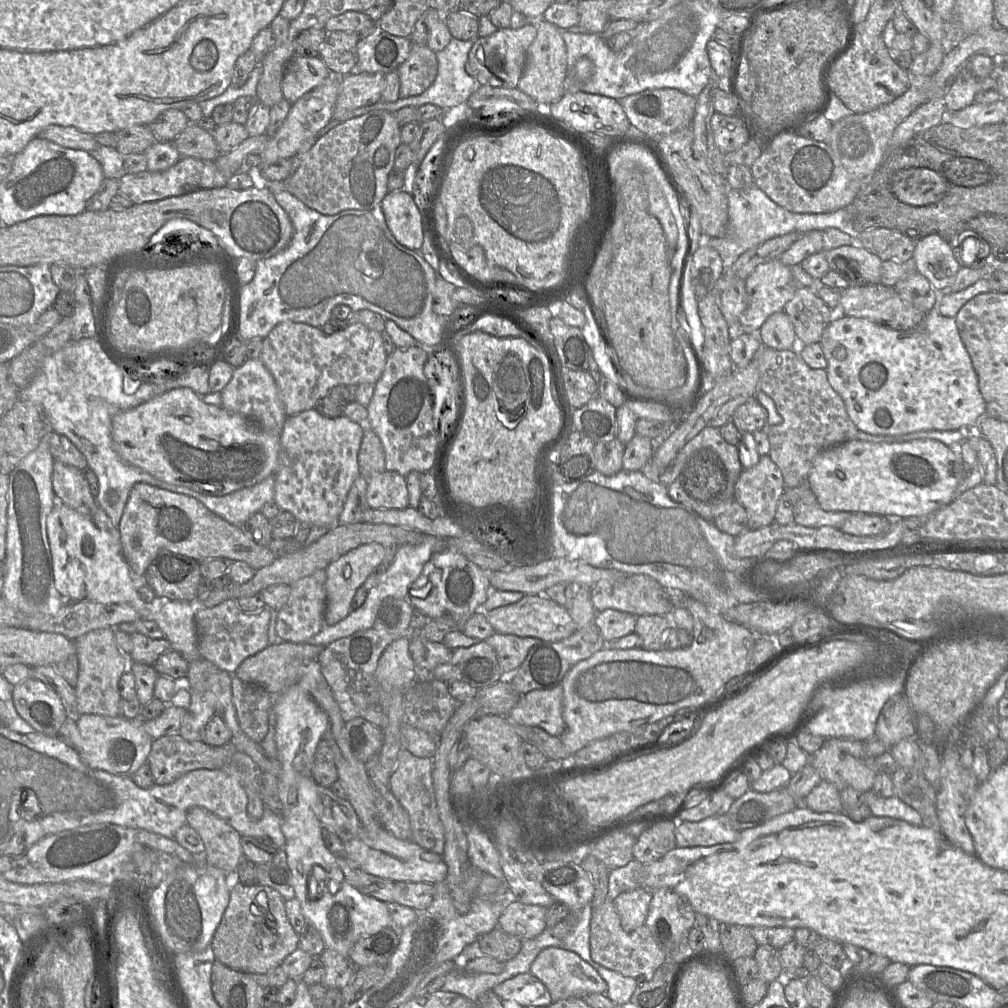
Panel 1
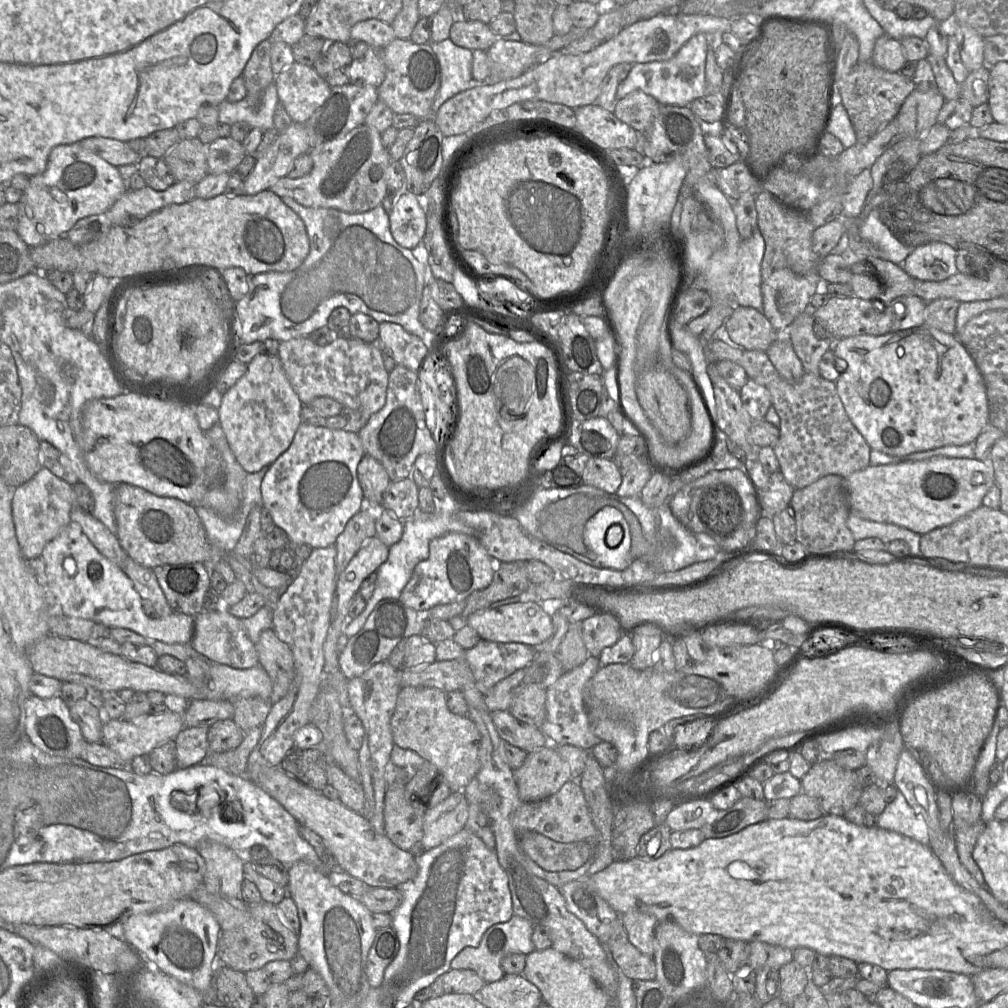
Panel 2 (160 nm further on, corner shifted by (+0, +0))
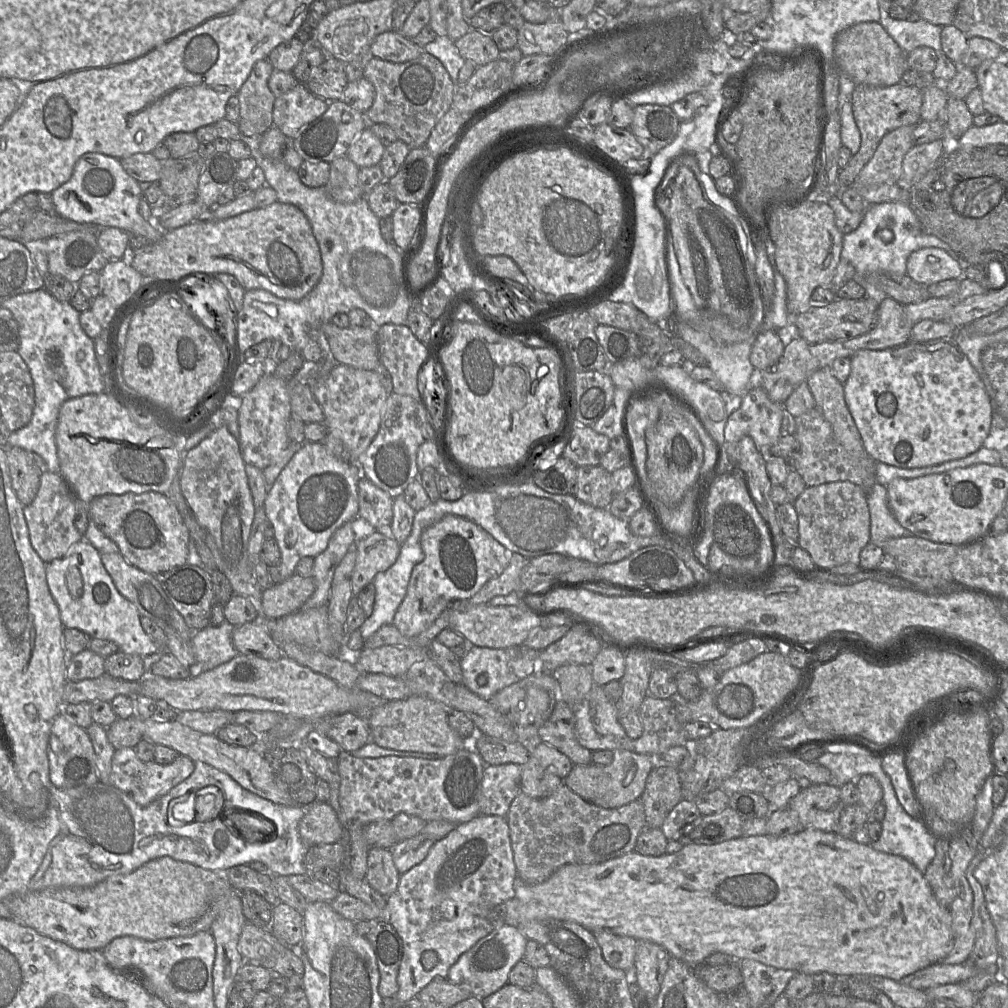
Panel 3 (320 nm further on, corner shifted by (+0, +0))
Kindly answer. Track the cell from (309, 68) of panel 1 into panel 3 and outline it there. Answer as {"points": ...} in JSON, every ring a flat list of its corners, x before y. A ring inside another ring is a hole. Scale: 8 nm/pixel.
{"points":[[304,83,275,98,273,126,278,127,288,139,294,139,307,124,322,116,329,102,314,95]]}

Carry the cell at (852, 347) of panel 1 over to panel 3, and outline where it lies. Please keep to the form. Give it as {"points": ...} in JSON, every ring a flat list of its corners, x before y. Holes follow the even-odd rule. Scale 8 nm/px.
{"points":[[936,339,923,343,909,340,902,345,885,350,860,350,850,360,851,372,843,384,845,401,867,453,877,462,883,462,899,468,921,468,938,465,969,456,979,450,989,436,993,418,993,401,982,377,971,365,967,356,954,343,953,339]]}

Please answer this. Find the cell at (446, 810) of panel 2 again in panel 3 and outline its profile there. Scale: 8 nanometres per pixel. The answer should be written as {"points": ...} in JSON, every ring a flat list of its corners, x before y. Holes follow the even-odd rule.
{"points":[[418,834,399,841,390,848,395,867,399,873,403,874,407,872,424,860,434,843,434,840]]}

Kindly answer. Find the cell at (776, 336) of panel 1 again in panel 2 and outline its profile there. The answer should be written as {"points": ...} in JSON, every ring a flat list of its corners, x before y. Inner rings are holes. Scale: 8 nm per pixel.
{"points":[[777,338,765,352,779,375,789,383,798,383,805,374,792,344,787,338]]}

